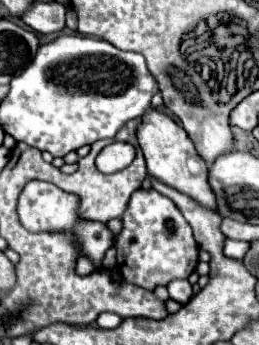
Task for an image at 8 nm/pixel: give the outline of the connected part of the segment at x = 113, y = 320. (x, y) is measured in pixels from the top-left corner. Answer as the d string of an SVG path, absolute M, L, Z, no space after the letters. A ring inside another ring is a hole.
M102 312L102 314L98 316L98 320L96 320L96 324L98 324L100 328L116 328L120 322L122 322L122 316L118 316L118 314L114 314L114 312Z

